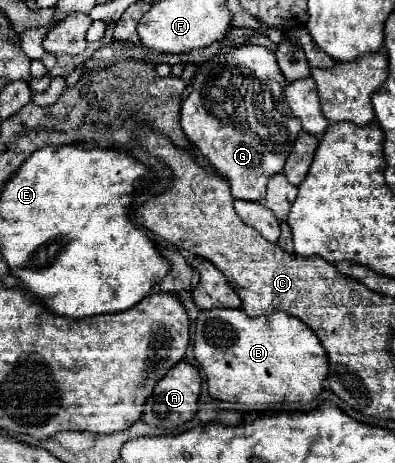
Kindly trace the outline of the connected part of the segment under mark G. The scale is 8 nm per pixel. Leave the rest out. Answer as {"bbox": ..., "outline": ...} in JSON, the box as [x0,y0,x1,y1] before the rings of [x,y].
{"bbox":[181,44,301,200],"outline":[[[243,44],[243,46],[237,46],[237,48],[229,50],[227,54],[217,54],[217,56],[213,56],[213,60],[203,62],[203,64],[199,66],[199,70],[195,72],[195,76],[193,76],[193,80],[191,80],[191,92],[189,92],[187,100],[183,102],[183,106],[181,106],[181,126],[185,126],[183,130],[185,130],[187,138],[199,148],[199,152],[211,162],[211,166],[213,166],[219,174],[223,174],[223,176],[229,180],[233,198],[241,198],[241,200],[263,200],[263,198],[265,198],[267,178],[283,170],[285,158],[287,158],[287,156],[291,154],[291,150],[293,150],[293,142],[295,142],[297,134],[301,132],[301,122],[293,116],[293,112],[289,110],[289,106],[287,106],[287,102],[285,102],[285,96],[283,96],[285,86],[287,86],[287,82],[285,82],[285,78],[283,78],[279,66],[277,66],[277,62],[275,62],[275,54],[269,52],[267,48],[255,46],[255,44]]]}

